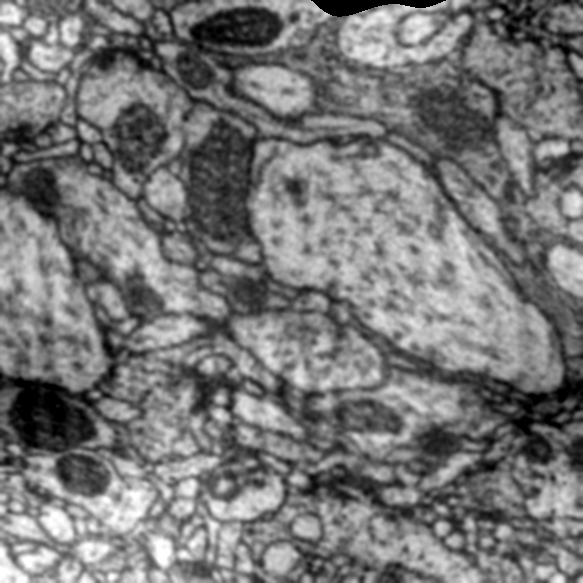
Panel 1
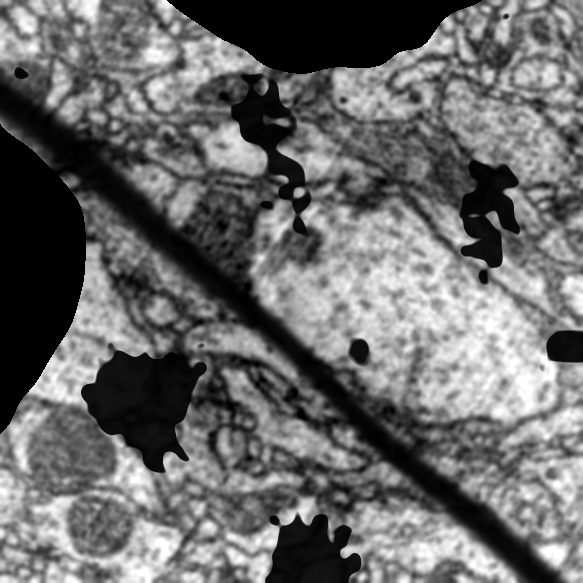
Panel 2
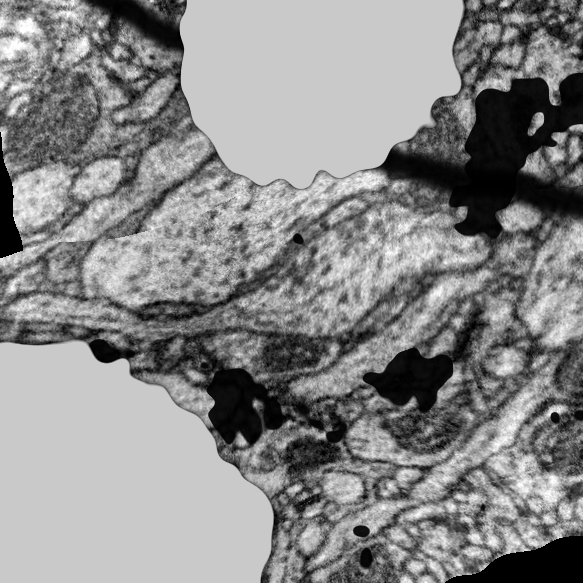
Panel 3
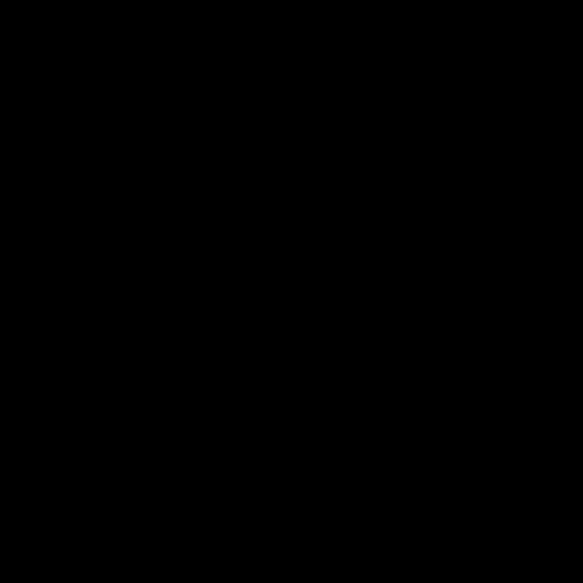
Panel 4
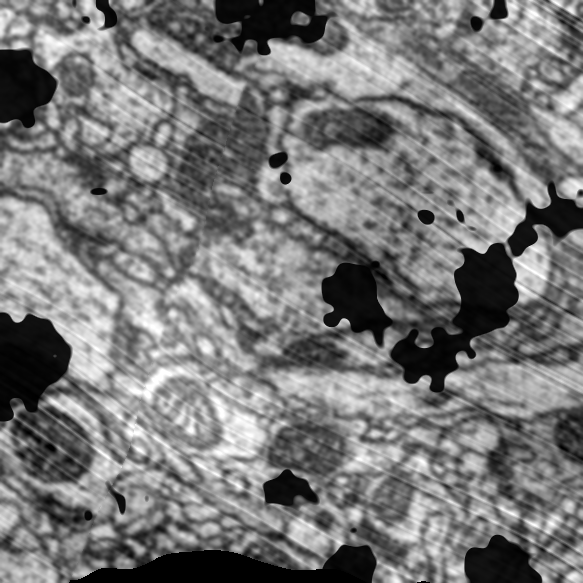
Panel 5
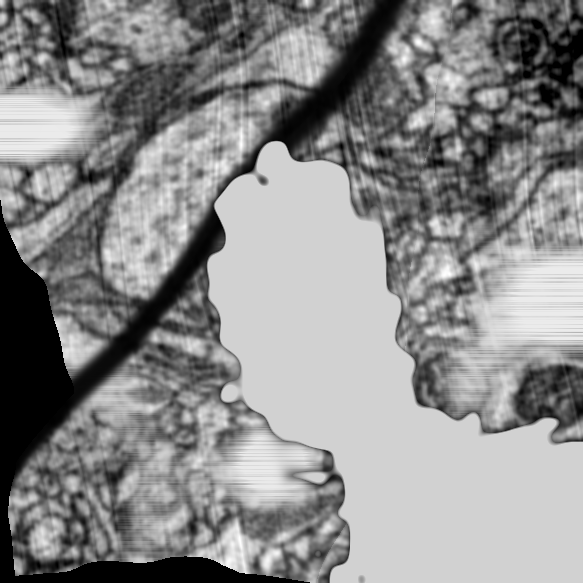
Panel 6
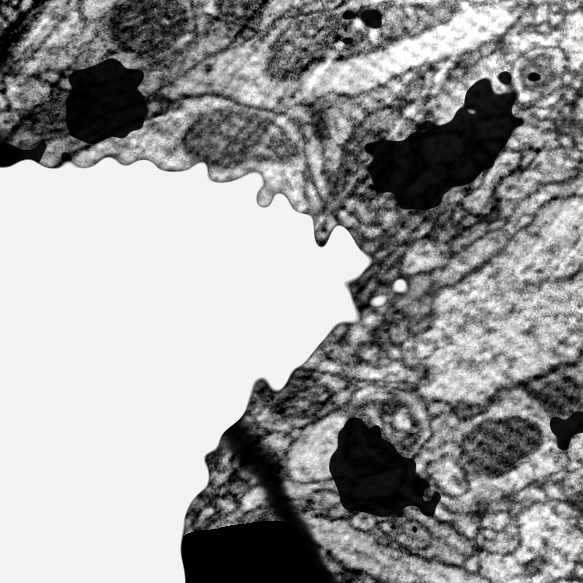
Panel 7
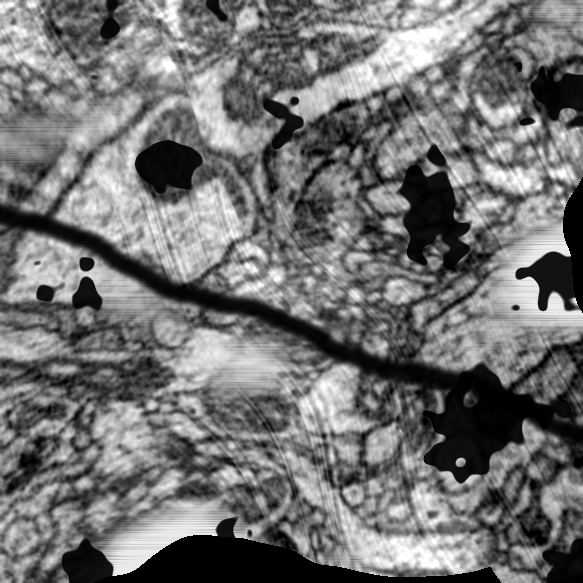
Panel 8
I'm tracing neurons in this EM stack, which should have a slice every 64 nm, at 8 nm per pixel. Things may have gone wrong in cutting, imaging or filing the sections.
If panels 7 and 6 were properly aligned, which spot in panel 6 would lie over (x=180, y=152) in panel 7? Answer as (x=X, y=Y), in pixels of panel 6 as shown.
(x=250, y=135)

